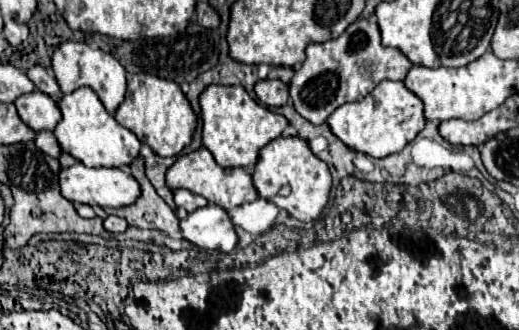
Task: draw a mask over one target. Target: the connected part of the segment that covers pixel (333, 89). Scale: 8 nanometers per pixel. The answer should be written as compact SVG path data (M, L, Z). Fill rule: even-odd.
M361 18L339 38L307 46L307 58L289 82L293 108L309 122L323 124L335 108L365 98L381 80L403 80L411 66L409 58L397 48L385 48L381 44L381 34L373 20Z

